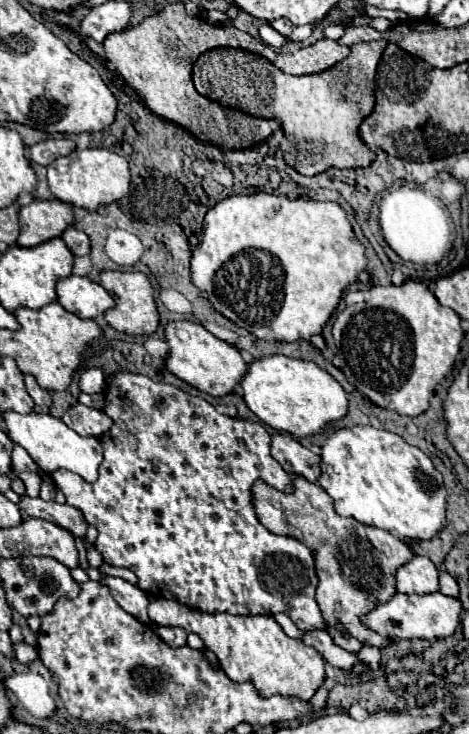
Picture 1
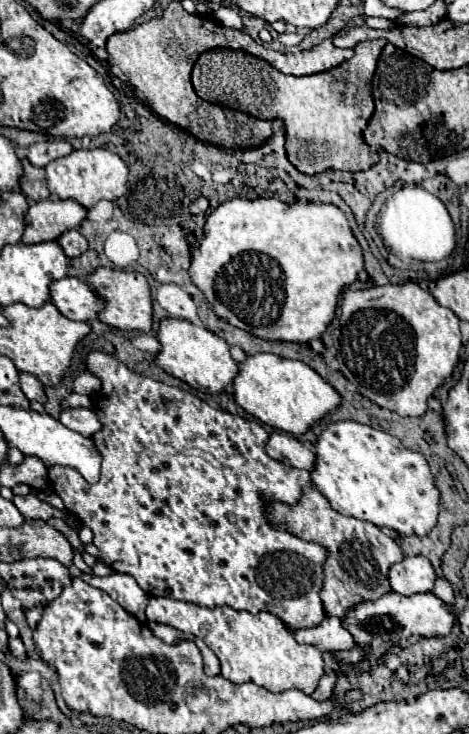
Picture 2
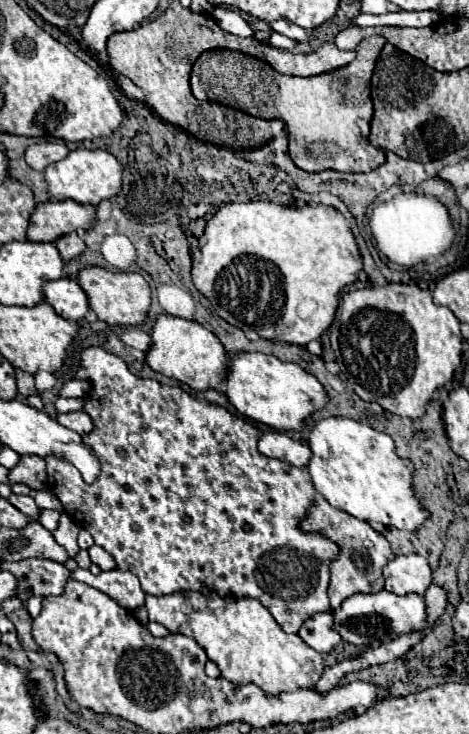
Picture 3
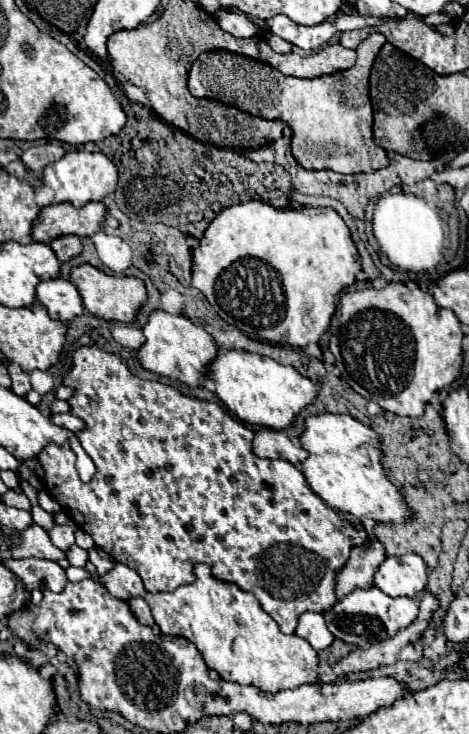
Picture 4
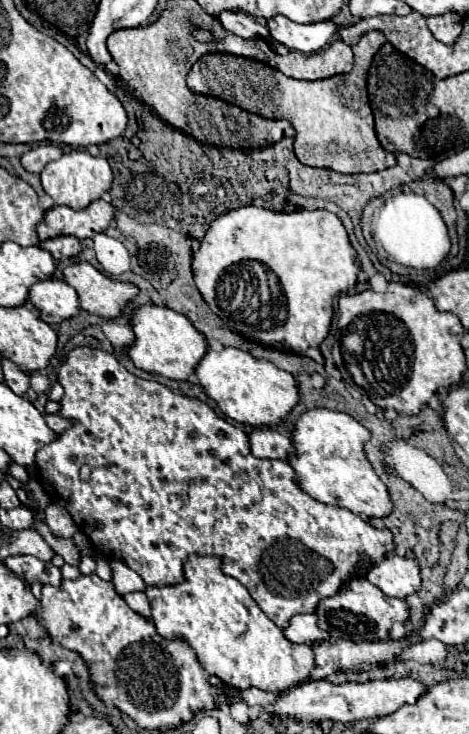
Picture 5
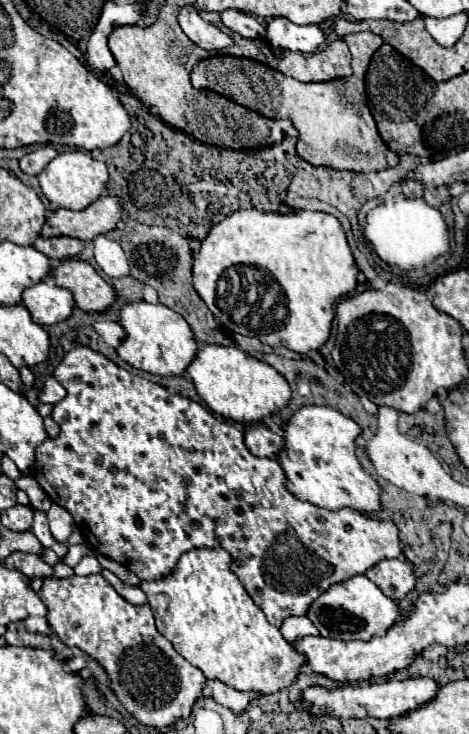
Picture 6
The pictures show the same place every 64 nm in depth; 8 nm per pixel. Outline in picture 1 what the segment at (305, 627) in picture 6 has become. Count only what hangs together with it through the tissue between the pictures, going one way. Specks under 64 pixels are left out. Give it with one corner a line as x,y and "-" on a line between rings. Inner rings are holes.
280,614
280,616
278,616
278,624
282,626
282,630
284,630
290,638
300,638
300,636
302,636
302,632
294,626
294,622
292,622
288,616
-
328,628
328,632
330,632
330,636
334,638
334,642
336,642
338,646
342,646
344,650
348,650
348,652
352,652
352,654
356,654
356,652
362,648
362,644
360,644
358,640
354,640
354,638
344,638
338,628

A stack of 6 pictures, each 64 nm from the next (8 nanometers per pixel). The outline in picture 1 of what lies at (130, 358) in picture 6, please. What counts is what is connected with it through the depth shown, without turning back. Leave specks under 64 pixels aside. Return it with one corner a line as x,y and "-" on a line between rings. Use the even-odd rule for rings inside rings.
170,322
166,326
166,342
170,344
170,354
166,358
168,370
192,388
198,388
214,398
234,392
234,388
242,382
242,376
246,376
246,362
240,356
240,350
224,340
218,340
200,322

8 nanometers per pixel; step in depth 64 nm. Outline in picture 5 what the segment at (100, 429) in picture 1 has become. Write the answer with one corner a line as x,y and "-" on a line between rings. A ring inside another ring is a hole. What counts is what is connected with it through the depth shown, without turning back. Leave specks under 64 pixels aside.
48,414
48,416
46,416
46,422
48,422
48,426
50,426
54,432
58,432
58,434
62,434
66,428
72,426
72,420
66,420
64,416
58,416
58,414

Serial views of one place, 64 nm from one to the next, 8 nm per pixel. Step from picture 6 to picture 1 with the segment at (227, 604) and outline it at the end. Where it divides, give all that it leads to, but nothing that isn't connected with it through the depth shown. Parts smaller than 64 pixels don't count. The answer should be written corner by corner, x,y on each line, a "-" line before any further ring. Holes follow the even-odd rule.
158,598
150,604
150,620
158,626
180,626
186,632
196,632
218,656
226,676
234,682
252,682
262,698
282,694
308,702
326,680
322,656
302,640
288,638
272,616
208,614
190,610
176,600

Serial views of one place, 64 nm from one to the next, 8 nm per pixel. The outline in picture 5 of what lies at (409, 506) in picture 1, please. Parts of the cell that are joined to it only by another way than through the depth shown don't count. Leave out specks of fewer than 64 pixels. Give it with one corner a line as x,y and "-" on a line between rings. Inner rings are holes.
326,408
304,412
298,418
292,434
292,442
298,452
288,458
288,464
294,468
302,490
328,506
346,508
360,516
386,518
394,510
394,502
390,500
388,486
378,478
366,458
364,444
370,440
370,436
370,430
344,412

